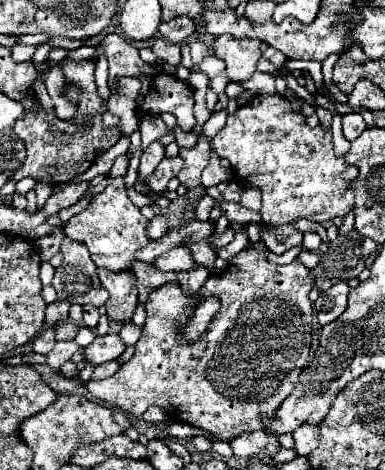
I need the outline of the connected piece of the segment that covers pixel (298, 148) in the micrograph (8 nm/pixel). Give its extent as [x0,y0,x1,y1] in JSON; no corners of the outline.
[211,94,357,226]

